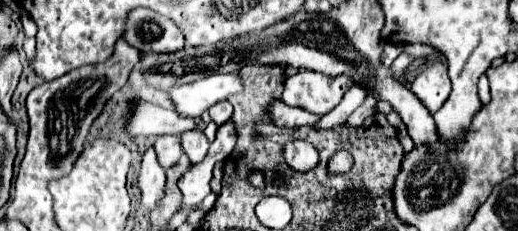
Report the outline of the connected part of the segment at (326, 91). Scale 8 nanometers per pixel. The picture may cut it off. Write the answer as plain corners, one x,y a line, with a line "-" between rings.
301,69
295,75
287,77
281,99
287,105
301,107
317,115
325,115
335,105
339,105
339,101
351,87
353,79
349,75
329,77
317,71

